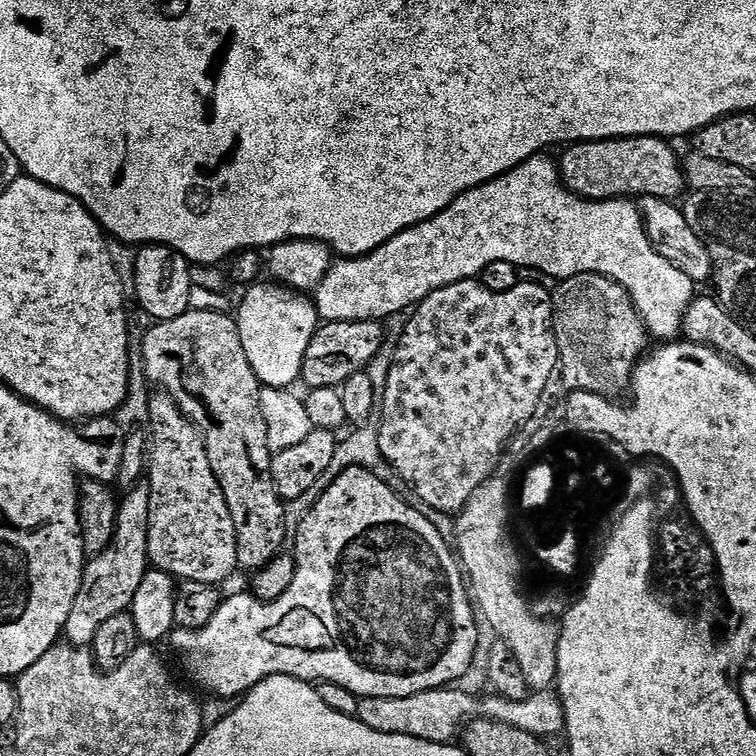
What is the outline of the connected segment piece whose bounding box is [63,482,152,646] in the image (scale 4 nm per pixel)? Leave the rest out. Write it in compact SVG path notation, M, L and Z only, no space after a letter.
M136 482L123 493L124 496L119 497L114 538L110 538L110 546L106 546L102 554L91 557L85 563L80 593L78 598L74 598L74 606L70 606L70 618L63 631L67 643L73 646L91 645L94 634L98 634L100 627L109 618L131 609L134 594L138 594L138 585L150 571L148 531L151 493L152 488L149 484Z

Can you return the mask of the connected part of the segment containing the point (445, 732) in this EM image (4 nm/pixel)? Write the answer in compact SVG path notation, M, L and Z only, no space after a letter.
M459 687L422 690L422 694L410 694L406 698L370 698L361 696L358 702L356 719L378 734L406 734L435 744L452 744L461 735L464 725L471 720L493 720L504 722L506 726L516 726L541 738L556 736L565 731L564 704L555 691L529 694L524 700L507 700L505 696L481 694L471 696L460 691Z

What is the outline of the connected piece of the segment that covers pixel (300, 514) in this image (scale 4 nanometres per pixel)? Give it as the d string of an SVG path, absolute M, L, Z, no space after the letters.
M367 422L359 426L353 427L353 431L348 437L341 439L334 450L334 458L330 461L330 467L326 469L326 474L322 474L322 478L318 478L318 482L314 482L314 486L310 486L310 490L306 490L306 494L302 494L302 498L297 500L289 500L284 507L284 532L286 537L283 540L281 551L285 555L293 555L296 550L296 536L301 523L308 516L310 510L318 502L318 498L325 492L339 476L348 468L366 468L371 470L379 480L386 482L386 486L390 486L390 490L394 490L394 494L398 494L398 498L402 498L407 504L415 505L417 503L416 492L405 482L401 476L392 469L386 462L386 458L380 449L380 429L375 423Z

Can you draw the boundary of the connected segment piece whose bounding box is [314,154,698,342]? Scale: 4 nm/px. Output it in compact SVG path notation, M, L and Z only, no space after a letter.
M531 156L514 170L462 193L446 210L390 238L390 242L378 246L369 256L337 259L314 293L319 319L384 322L390 315L415 309L434 290L479 277L479 272L486 271L491 264L513 264L516 268L533 268L544 276L553 276L556 282L578 274L598 274L617 280L630 294L642 322L648 327L649 337L657 336L660 342L675 341L684 327L686 310L697 295L697 285L654 250L640 209L631 199L581 200L560 181L557 161L546 157Z

